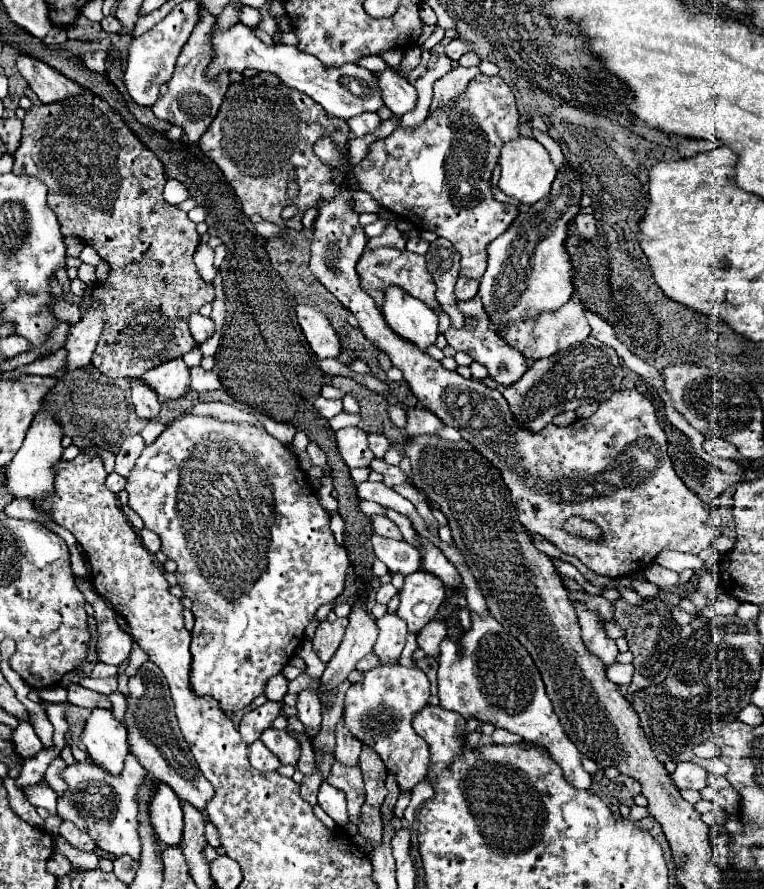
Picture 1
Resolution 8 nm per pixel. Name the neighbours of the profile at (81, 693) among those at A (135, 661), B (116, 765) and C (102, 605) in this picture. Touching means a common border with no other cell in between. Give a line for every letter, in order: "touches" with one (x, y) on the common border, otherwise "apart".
A: apart
B: touches (100, 708)
C: apart

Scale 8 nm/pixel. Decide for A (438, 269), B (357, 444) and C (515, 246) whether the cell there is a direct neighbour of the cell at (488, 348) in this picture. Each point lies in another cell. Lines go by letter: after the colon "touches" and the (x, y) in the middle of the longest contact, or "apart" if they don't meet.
A: touches (459, 309)
B: apart
C: touches (486, 311)

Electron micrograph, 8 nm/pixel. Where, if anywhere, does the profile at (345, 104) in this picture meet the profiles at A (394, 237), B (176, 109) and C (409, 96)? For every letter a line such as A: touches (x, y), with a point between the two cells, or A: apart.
A: apart
B: touches (211, 60)
C: touches (378, 87)

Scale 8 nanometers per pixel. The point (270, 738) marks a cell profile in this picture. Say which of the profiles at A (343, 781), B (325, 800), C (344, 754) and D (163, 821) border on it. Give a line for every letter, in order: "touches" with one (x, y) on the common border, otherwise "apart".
A: apart
B: apart
C: apart
D: apart

